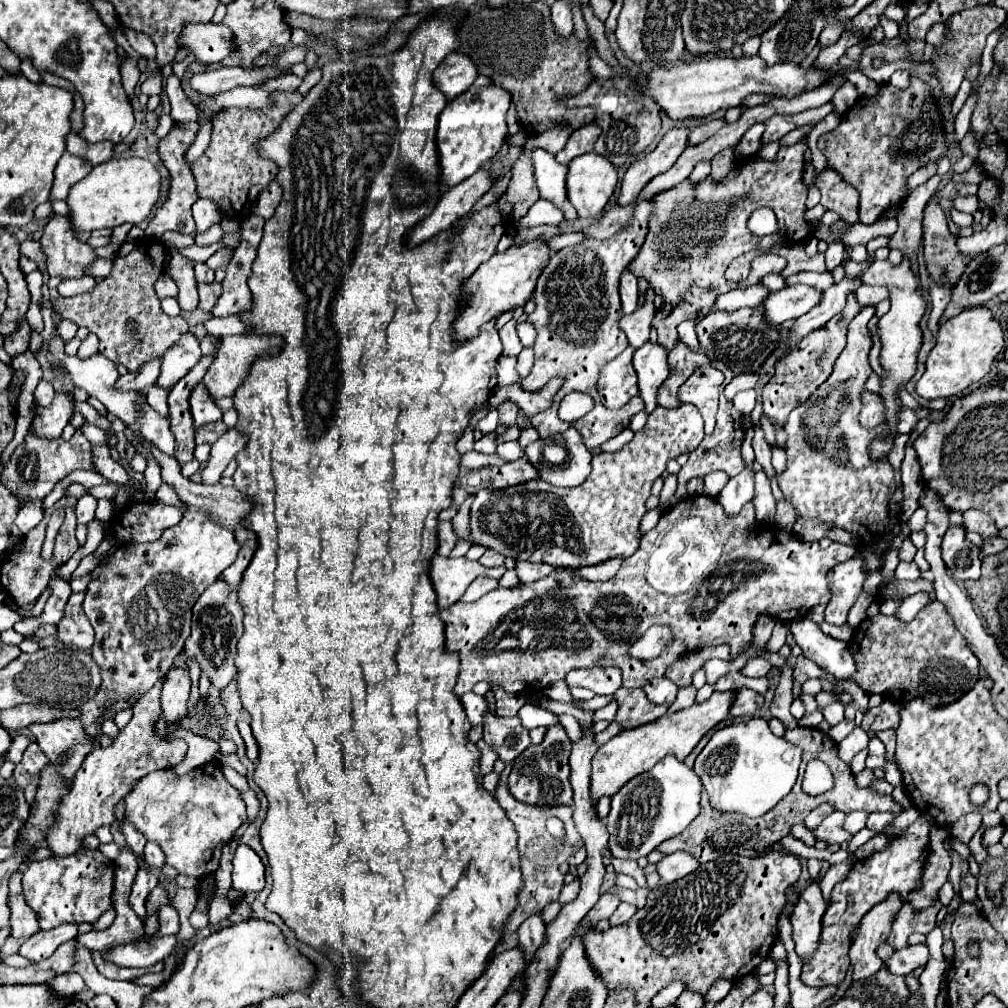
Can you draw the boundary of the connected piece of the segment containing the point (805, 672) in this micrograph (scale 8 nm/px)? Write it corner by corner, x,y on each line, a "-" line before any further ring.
804,655
798,656
798,659
796,659
796,667
794,667
794,673
792,673
792,681
802,685
802,683
806,683
808,679
814,679
814,677
818,677
818,679
830,679
832,683
836,681
834,677
824,675
824,671
822,671
816,663
808,659
808,657
804,657

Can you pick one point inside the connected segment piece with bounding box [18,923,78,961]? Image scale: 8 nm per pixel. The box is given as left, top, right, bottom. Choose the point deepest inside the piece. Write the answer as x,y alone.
38,947

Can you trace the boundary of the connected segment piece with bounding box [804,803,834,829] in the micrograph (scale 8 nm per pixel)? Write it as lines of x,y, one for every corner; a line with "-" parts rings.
830,803
820,805
820,807
816,807
814,811
810,811
810,815
804,819
804,825
806,825
808,829
814,829
814,827
818,827
818,825
824,821
824,817
826,817
828,813
832,813
832,811
834,811
834,805
830,805

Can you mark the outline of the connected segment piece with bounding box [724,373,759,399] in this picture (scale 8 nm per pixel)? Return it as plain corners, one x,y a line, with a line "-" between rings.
742,373
742,375
736,375
736,377
726,385
724,395
726,395
728,399
732,399
739,391
753,389
757,384
758,379
759,376
756,373

